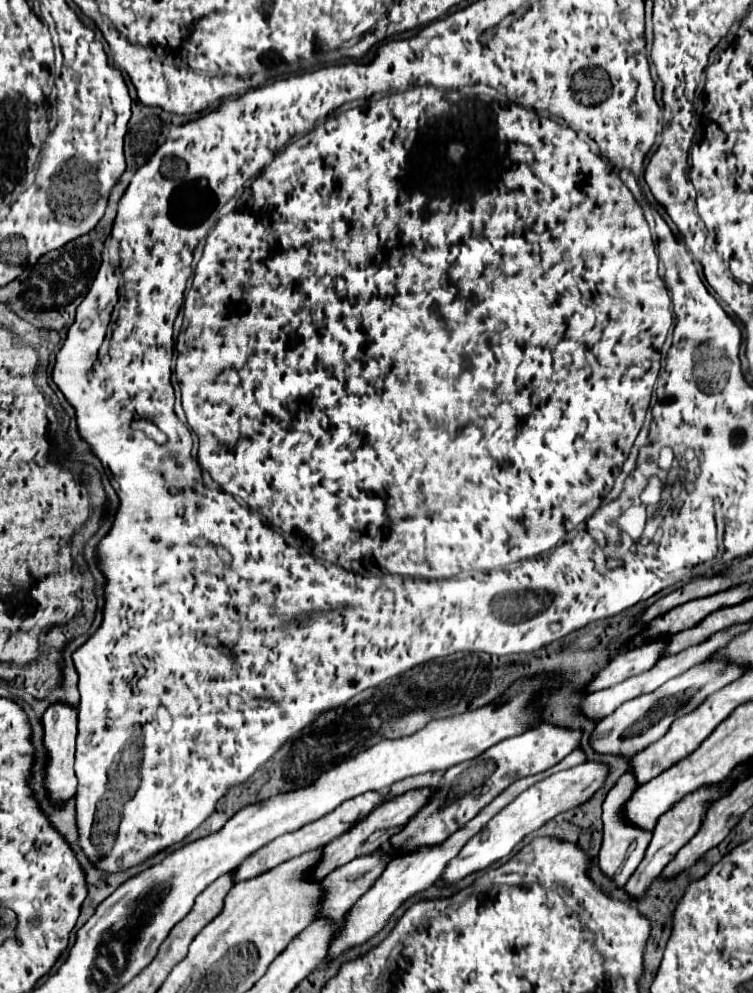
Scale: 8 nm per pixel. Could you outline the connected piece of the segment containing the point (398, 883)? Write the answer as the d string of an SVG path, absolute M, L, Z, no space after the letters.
M581 748L573 750L573 752L571 752L569 756L565 756L559 764L555 764L555 766L551 766L551 768L539 772L539 774L525 776L525 778L515 780L511 786L507 786L507 790L503 790L503 792L501 792L499 796L495 796L485 808L481 808L479 814L467 822L467 826L461 826L457 832L453 832L453 834L451 834L447 840L443 840L441 844L435 844L435 846L419 846L419 848L415 848L415 850L411 850L411 852L407 852L407 854L395 858L395 860L387 866L387 870L381 874L381 878L377 878L377 882L371 886L371 890L367 890L367 892L359 898L359 902L355 902L355 906L353 906L353 910L349 912L349 916L347 916L347 920L345 920L341 932L337 934L337 938L335 938L335 940L331 942L331 946L329 946L329 956L327 956L327 960L337 958L337 956L343 954L347 948L353 948L353 946L357 946L357 944L363 944L365 940L369 940L371 936L375 936L375 934L387 924L387 920L391 918L391 914L393 914L407 898L411 898L411 896L417 894L417 892L423 892L423 890L429 888L435 880L439 880L441 874L443 874L443 870L447 868L447 864L461 852L461 848L469 842L469 838L475 836L475 834L491 820L491 816L495 816L503 806L507 806L509 802L513 802L523 790L527 790L531 784L535 784L535 782L539 782L539 780L543 780L543 778L547 778L547 776L551 776L551 774L555 774L555 772L559 772L559 770L567 770L567 768L571 768L571 766L575 766L575 764L583 764L583 762L585 762L585 752L583 752Z

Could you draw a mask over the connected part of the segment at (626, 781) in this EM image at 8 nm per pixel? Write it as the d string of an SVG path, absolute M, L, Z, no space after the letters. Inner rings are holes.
M629 770L609 790L609 794L607 794L605 802L603 802L605 834L603 834L603 846L601 846L601 852L599 852L599 866L609 878L613 878L617 882L617 886L627 884L627 880L631 878L631 874L635 872L635 868L643 860L643 854L645 854L645 850L647 850L647 846L651 842L651 836L653 836L653 832L637 828L637 826L629 824L627 818L625 818L625 804L629 802L629 798L635 794L637 788L639 788L639 782L637 782L633 770Z

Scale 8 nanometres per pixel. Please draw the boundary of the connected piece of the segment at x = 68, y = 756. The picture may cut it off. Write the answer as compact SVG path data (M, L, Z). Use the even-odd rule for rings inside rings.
M67 702L51 704L43 714L45 726L45 746L49 752L49 768L47 768L47 790L53 800L63 802L71 798L77 790L77 776L73 772L73 756L75 756L75 738L77 738L77 708Z

